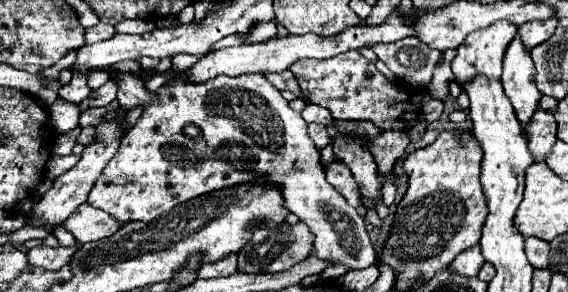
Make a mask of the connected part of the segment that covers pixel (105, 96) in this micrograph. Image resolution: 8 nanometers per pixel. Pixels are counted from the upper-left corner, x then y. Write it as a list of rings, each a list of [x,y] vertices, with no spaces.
[[[109,79],[103,87],[99,87],[97,91],[93,91],[93,95],[89,95],[87,99],[83,99],[79,103],[79,109],[83,113],[83,111],[87,111],[91,107],[107,107],[115,97],[117,97],[117,83],[113,79]]]

